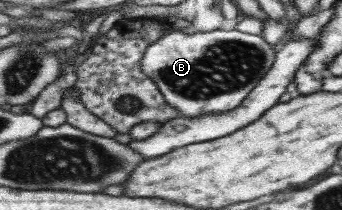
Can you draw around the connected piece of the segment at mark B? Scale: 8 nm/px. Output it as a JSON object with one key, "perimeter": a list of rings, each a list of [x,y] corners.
{"perimeter":[[[169,29],[143,51],[140,64],[141,73],[149,77],[165,102],[184,117],[193,118],[210,112],[227,112],[241,104],[241,100],[261,80],[273,64],[275,50],[262,37],[245,34],[238,30],[212,30],[211,32],[184,33]]]}

